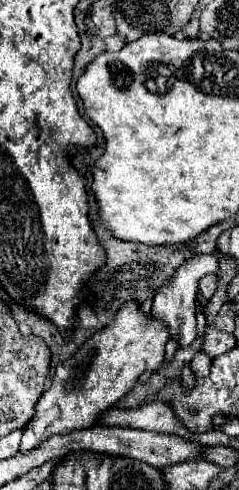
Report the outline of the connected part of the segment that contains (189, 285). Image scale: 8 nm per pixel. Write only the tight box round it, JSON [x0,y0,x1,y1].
[151,256,219,348]

